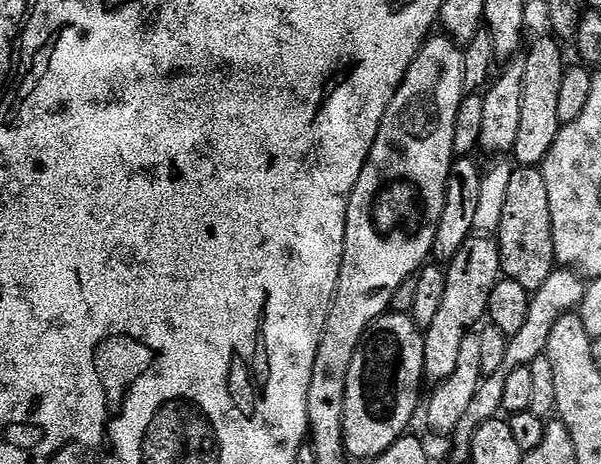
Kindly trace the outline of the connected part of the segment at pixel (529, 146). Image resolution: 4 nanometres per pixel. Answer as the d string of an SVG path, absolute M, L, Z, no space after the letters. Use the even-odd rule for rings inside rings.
M547 35L524 53L524 107L520 110L520 131L512 150L512 157L518 160L519 166L541 166L548 151L552 151L552 143L556 143L560 128L556 110L560 108L560 79L564 68L562 49L557 44L561 45Z

